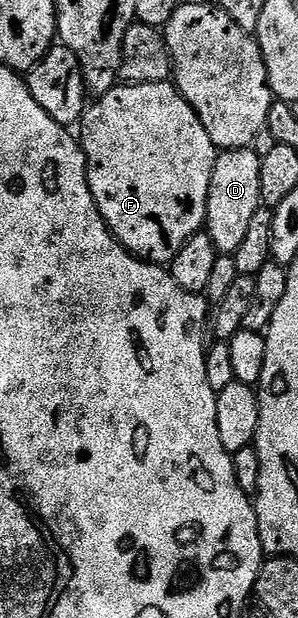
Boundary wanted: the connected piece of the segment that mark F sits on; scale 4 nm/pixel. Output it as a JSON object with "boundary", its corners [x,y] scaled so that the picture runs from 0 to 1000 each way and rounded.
{"boundary":[[[574,133],[430,134],[372,141],[352,154],[332,155],[285,178],[282,189],[262,201],[262,230],[282,239],[282,252],[295,262],[302,312],[329,332],[336,350],[362,359],[362,369],[376,372],[376,379],[389,382],[399,393],[460,419],[527,429],[574,429],[584,416],[611,409],[611,396],[624,396],[638,383],[674,379],[688,372],[698,353],[698,320],[705,319],[705,286],[718,280],[732,239],[705,228],[705,215],[691,215],[678,196],[664,196],[644,172],[617,162]]]}

